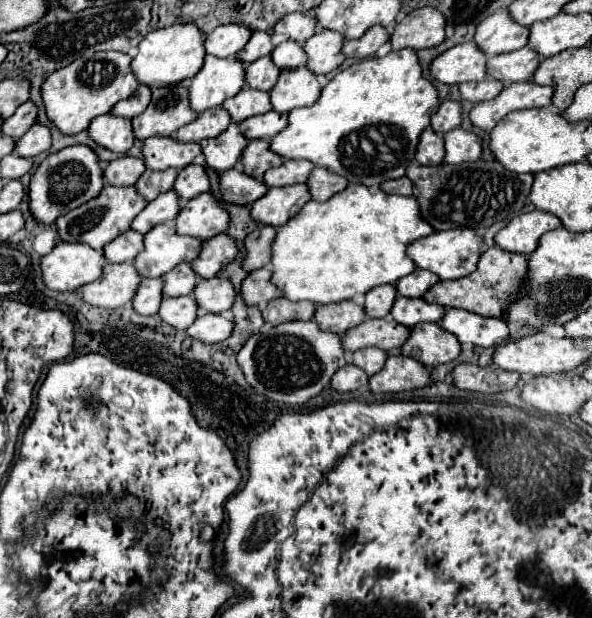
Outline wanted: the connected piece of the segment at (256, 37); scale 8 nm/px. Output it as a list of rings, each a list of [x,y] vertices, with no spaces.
[[[253,32],[251,42],[247,42],[247,46],[239,52],[239,58],[249,64],[249,62],[255,62],[261,56],[271,54],[273,48],[275,46],[271,44],[271,34],[267,34],[267,32]]]

